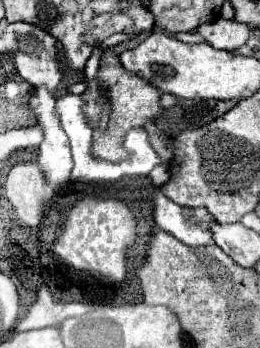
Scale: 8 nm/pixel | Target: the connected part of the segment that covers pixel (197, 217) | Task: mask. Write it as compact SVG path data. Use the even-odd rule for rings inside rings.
M153 190L153 220L155 224L185 242L187 246L203 246L211 242L207 224L213 220L205 208L181 208L171 202L161 190Z

